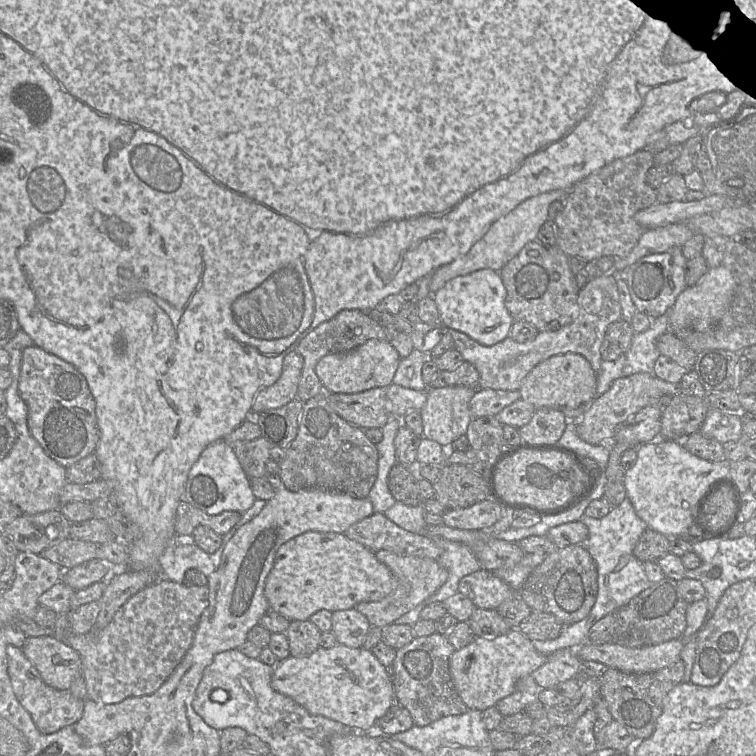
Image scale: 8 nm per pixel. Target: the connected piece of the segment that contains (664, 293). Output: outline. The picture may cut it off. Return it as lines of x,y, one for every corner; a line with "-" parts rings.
673,247
664,253
645,256
630,265
624,272
630,295
637,311
651,319
665,314
675,303
686,285
686,263
682,249

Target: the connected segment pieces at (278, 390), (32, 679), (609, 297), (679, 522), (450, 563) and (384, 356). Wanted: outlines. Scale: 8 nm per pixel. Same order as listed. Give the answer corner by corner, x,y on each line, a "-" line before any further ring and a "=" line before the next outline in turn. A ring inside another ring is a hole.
298,351
288,353
283,361
279,379
269,387
262,389
255,397
251,415
280,408
297,398
298,385
303,368
303,357
=
7,645
6,654
8,675
14,694
42,734
51,734
65,726
73,725
82,717
84,701
74,697
69,690
62,691
47,685
21,648
=
606,273
590,280
578,293
579,314
570,324
553,331
539,331
536,337
528,342
519,343
510,336
492,345
484,346
463,332
444,329
451,334
456,348
463,360
475,366
479,372
478,388
494,390
518,390
526,375
540,362
554,355
569,352
583,355
592,369
598,373
601,367
600,347
608,326
622,318
617,274
=
663,439
640,444
636,452
636,462
625,471
623,484
638,517
668,538
681,538
691,527
696,534
700,503
715,481
729,476
730,462
703,460
688,452
682,442
=
431,537
441,548
437,559
439,564
448,571
445,584
433,595
417,605
414,609
395,620
395,624
412,626
420,619
421,611
433,602
444,602
458,592
460,580
481,567
481,563
471,548
464,544
451,542
440,537
=
370,339
347,353
322,357
315,368
325,393
358,393
392,384
394,374
402,358
389,341

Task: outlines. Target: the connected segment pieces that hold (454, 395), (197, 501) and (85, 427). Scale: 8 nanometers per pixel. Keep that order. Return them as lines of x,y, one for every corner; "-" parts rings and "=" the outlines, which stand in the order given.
445,386
429,388
426,403
420,410
423,437
434,440
442,447
466,435
472,415
469,404
476,388
=
220,440
208,445
191,467
185,485
183,501
209,515
224,511
246,512
255,501
250,479
244,472
232,445
=
38,346
25,348
22,352
18,392
28,407
29,433
40,444
47,456
67,468
94,453
100,440
96,402
87,380
72,364

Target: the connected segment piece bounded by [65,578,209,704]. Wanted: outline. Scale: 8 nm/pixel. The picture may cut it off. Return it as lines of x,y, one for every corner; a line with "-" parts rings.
161,578
124,603
105,628
93,628
86,634
69,636
65,642
81,657
81,674
85,680
87,698
99,704
116,704
128,697
145,696
158,690
192,645
200,616
208,604
208,585
187,587

